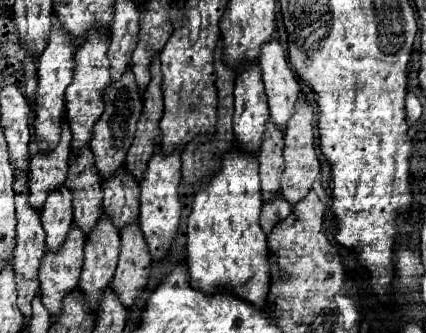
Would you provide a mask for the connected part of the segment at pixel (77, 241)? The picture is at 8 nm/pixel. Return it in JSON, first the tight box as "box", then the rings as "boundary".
{"box":[39,226,83,316],"boundary":[[[71,226],[69,236],[59,252],[47,252],[41,268],[39,268],[39,280],[41,280],[41,300],[47,312],[53,316],[59,316],[59,304],[63,304],[63,296],[71,292],[71,288],[79,286],[79,276],[83,268],[83,232],[79,228]]]}

